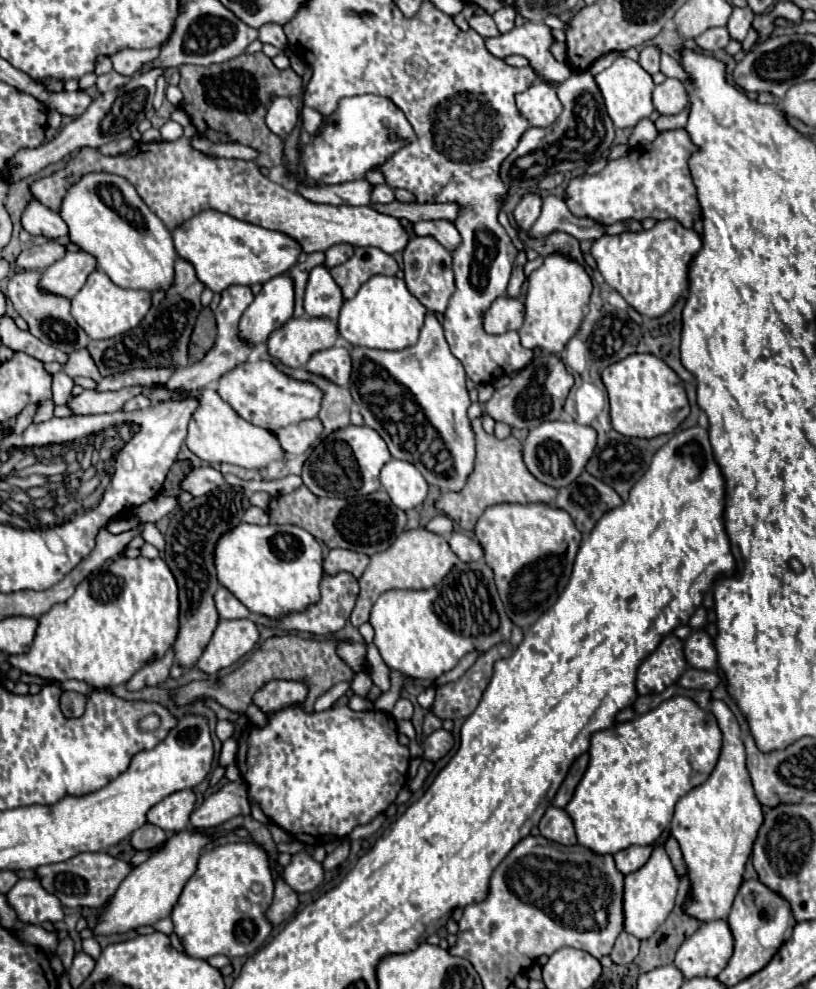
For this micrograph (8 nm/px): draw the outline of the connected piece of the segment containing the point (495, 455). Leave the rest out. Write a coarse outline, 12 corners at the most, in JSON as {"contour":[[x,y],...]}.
{"contour":[[475,433],[475,465],[461,491],[435,507],[473,531],[499,503],[553,505],[557,489],[535,479],[509,435]]}

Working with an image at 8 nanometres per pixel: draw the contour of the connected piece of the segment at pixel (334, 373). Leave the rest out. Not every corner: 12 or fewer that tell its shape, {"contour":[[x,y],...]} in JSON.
{"contour":[[335,345],[307,361],[311,373],[337,385],[351,377],[349,349]]}

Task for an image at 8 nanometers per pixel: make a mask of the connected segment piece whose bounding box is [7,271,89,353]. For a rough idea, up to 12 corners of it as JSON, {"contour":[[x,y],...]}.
{"contour":[[19,271],[7,297],[29,331],[65,353],[89,335],[69,299],[43,293],[39,273]]}

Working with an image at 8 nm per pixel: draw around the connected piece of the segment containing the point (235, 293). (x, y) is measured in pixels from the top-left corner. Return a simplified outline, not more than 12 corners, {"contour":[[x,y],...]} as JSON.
{"contour":[[249,287],[221,293],[215,345],[201,361],[181,367],[163,387],[195,391],[217,381],[251,347],[237,323],[253,301]]}

